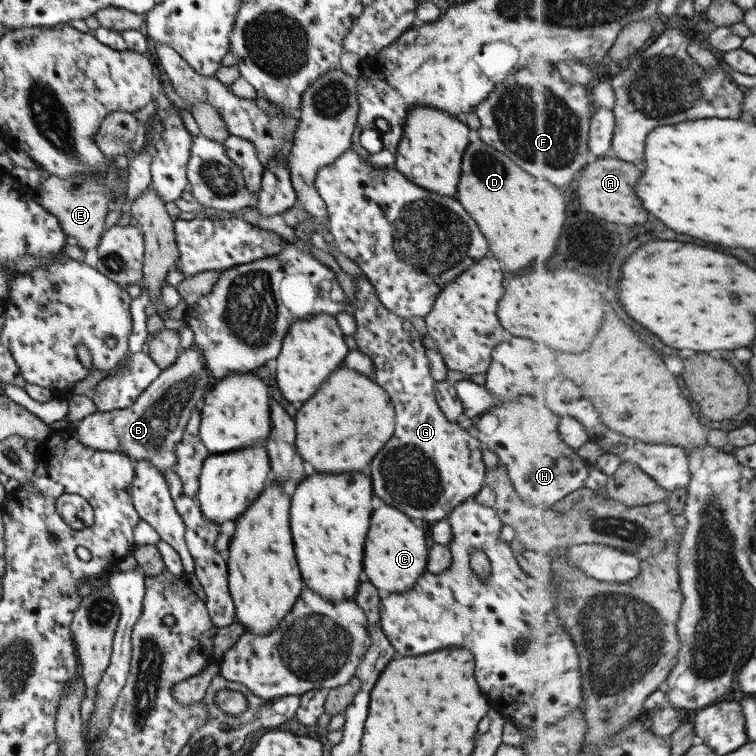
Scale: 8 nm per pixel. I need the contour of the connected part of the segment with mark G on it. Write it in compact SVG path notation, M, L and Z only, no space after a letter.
M351 276L351 280L354 284L355 290L355 300L352 300L350 308L352 309L351 318L355 320L356 329L352 334L357 346L357 351L362 352L363 354L367 354L369 358L371 358L371 362L374 366L373 376L375 376L375 384L379 384L385 393L389 394L389 400L392 402L393 408L395 410L395 430L393 431L393 436L391 436L391 440L387 440L387 444L379 450L379 454L377 454L377 458L373 458L371 460L371 486L373 486L373 494L377 496L377 498L381 498L387 506L391 506L391 508L396 508L399 512L403 512L403 514L407 514L409 519L415 520L415 522L421 522L421 526L425 523L435 523L436 521L445 519L446 516L451 512L457 505L461 504L464 500L468 498L474 497L478 492L481 486L484 485L485 479L485 469L483 466L483 461L481 460L481 443L477 438L470 436L466 430L463 430L460 426L457 426L456 422L451 422L445 418L445 415L441 412L441 409L437 406L435 402L435 397L433 396L433 388L435 381L431 378L431 374L429 372L429 367L427 367L427 359L425 358L425 353L423 353L424 346L422 344L422 336L413 329L410 324L409 319L403 319L401 317L397 317L393 315L393 313L389 313L381 303L379 303L379 299L375 296L375 291L371 287L369 281L365 276Z

